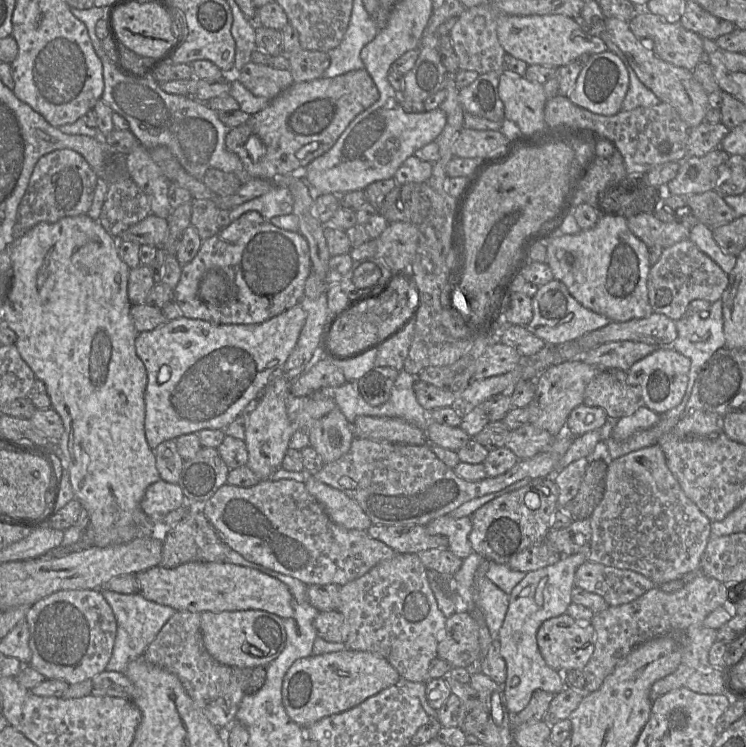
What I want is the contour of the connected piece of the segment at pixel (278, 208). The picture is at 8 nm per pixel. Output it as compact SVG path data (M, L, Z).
M274 186L268 193L230 210L232 221L249 211L256 211L266 220L293 212L293 196L286 186Z

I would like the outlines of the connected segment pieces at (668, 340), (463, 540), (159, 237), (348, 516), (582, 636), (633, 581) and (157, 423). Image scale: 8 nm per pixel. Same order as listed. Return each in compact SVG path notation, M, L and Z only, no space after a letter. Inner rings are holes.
M653 312L647 318L610 322L605 327L578 338L577 344L585 351L614 341L635 341L657 347L672 347L677 335L674 320Z
M441 516L427 524L426 528L431 535L446 536L449 540L448 549L462 560L474 552L469 540L473 528L472 518L469 516L461 518Z
M154 214L148 215L142 221L124 231L118 241L130 241L139 245L162 247L167 236L167 219Z
M307 476L308 492L324 507L333 522L347 529L367 530L372 522L359 504L338 489Z
M569 614L545 620L537 631L539 651L546 664L558 672L583 670L595 648L595 629L589 623L580 623Z
M590 560L575 573L575 586L602 596L610 606L630 603L656 585L631 570L605 566Z
M301 306L260 324L214 324L181 316L151 331L138 333L135 350L147 373L144 431L149 447L155 450L164 441L203 429L224 430L237 416L246 413L286 363L297 344L306 316Z

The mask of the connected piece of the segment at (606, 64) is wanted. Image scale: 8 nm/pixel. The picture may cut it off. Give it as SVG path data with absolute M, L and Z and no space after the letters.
M607 50L590 55L583 66L574 88L569 92L569 100L577 106L593 113L611 116L621 111L622 103L629 88L629 74L620 58Z

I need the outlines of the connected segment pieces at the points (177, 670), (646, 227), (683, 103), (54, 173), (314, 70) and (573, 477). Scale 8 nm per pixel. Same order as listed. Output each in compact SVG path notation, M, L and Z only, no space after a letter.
M177 611L147 646L142 657L175 674L209 722L218 729L228 728L247 694L247 683L253 668L232 667L216 661L204 646L200 616L199 612Z
M646 214L627 219L633 235L647 247L659 246L662 249L689 239L690 230L675 222L662 222L654 215Z
M606 18L605 30L619 47L635 71L639 80L650 89L661 102L672 106L689 129L706 121L710 109L709 94L693 77L692 71L661 60L652 50L651 40L641 40L630 30L629 22L618 18Z
M60 149L42 156L33 169L27 190L20 202L14 225L18 239L40 222L54 223L64 217L87 214L91 207L98 176L85 158L71 149Z
M299 48L286 55L290 62L289 71L294 83L319 79L330 65L330 57L327 52L323 51L311 51Z
M581 458L567 467L560 468L554 474L553 479L559 488L559 509L563 510L568 502L579 492L588 464L587 458Z

